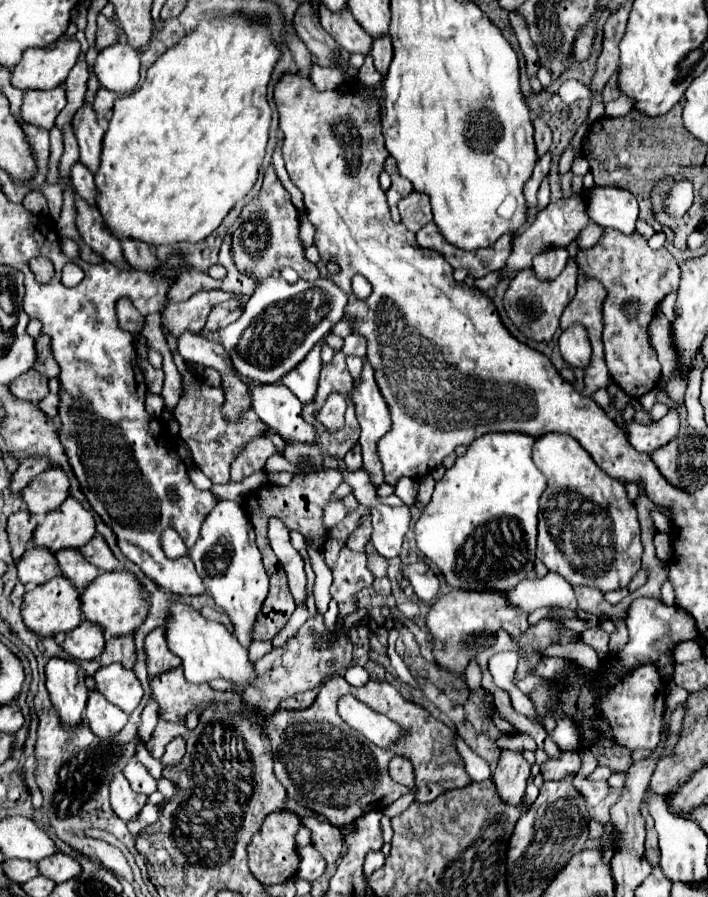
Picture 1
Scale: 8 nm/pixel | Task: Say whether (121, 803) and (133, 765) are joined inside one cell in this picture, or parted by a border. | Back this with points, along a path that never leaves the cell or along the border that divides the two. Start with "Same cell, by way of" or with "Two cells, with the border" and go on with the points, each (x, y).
Two cells, with the border (121, 773), (125, 776), (125, 779), (128, 779), (134, 792), (146, 795), (147, 797)

